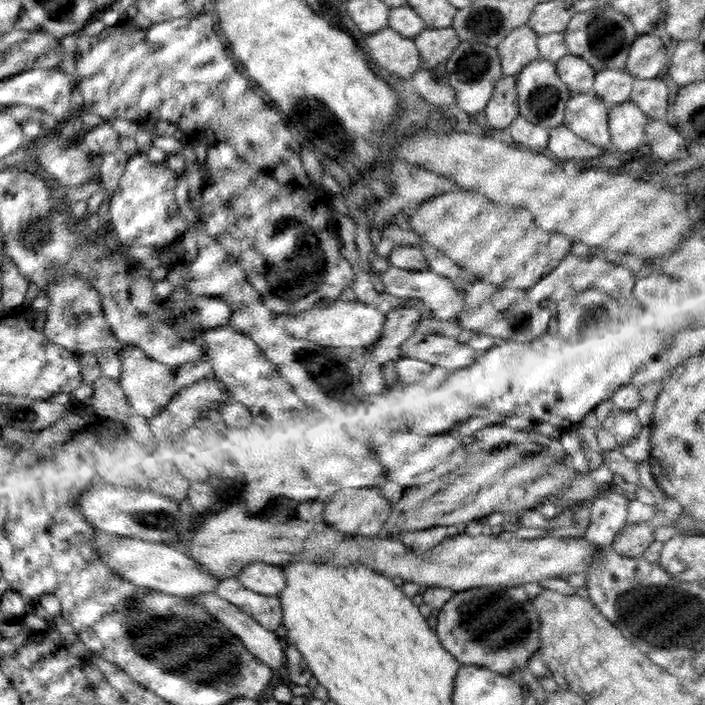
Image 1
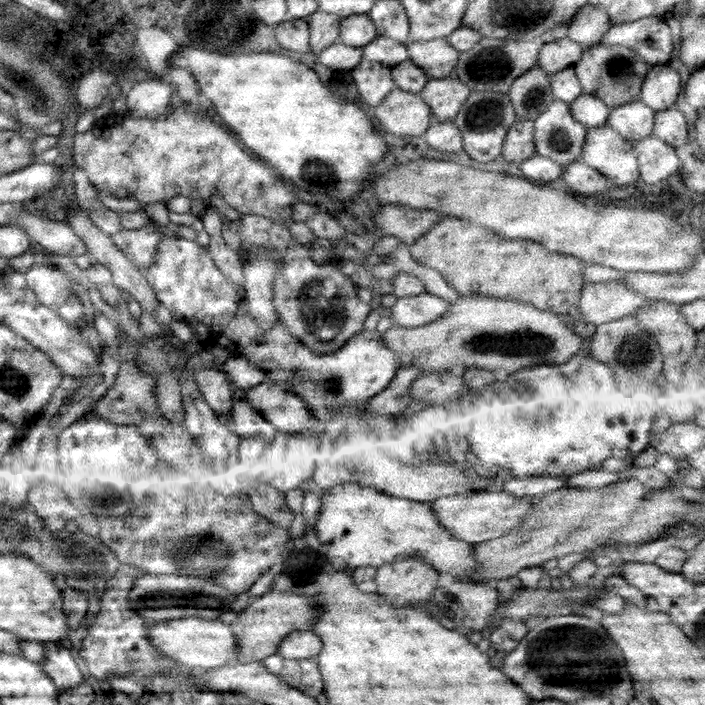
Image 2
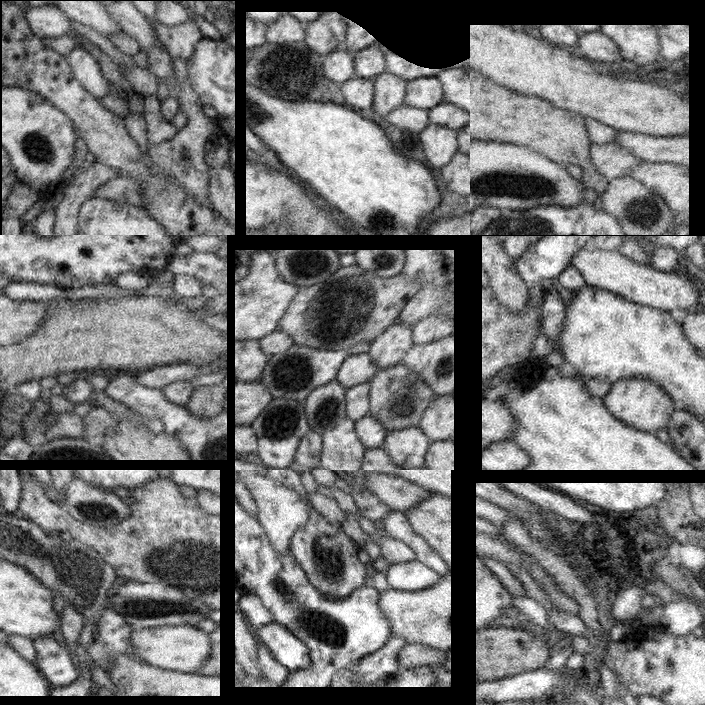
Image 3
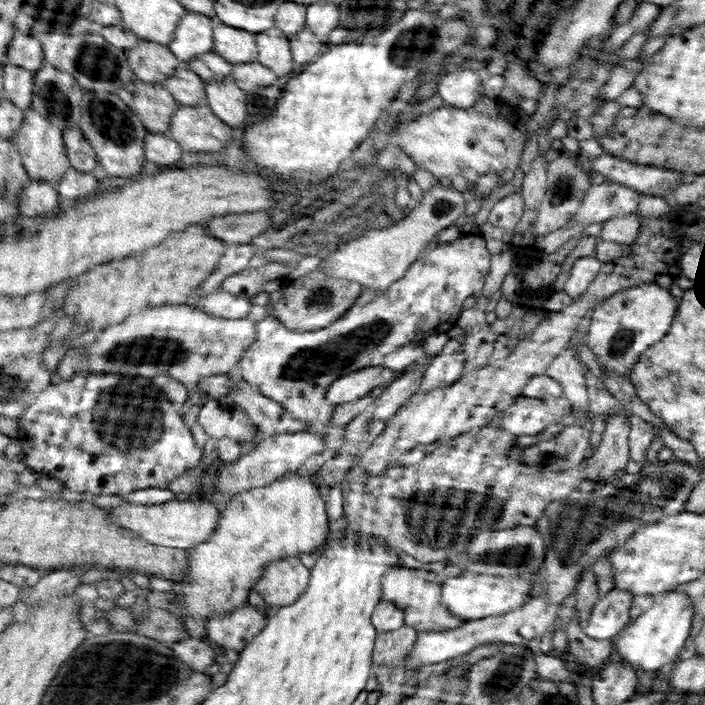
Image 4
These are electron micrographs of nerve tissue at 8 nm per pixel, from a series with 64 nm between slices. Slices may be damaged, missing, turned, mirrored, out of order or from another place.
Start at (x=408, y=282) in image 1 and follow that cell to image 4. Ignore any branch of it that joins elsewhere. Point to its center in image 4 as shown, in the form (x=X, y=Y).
(x=218, y=304)

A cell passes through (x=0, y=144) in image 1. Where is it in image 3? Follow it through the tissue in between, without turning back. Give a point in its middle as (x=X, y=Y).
(x=43, y=22)

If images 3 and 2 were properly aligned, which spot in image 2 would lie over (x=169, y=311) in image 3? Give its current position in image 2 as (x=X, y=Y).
(x=653, y=488)

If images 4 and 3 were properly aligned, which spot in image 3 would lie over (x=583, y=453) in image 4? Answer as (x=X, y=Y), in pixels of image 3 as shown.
(x=63, y=501)

